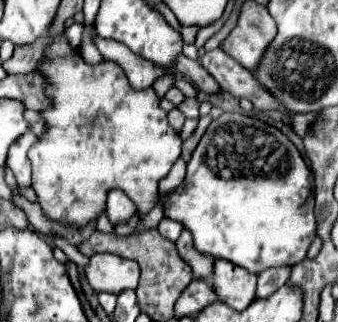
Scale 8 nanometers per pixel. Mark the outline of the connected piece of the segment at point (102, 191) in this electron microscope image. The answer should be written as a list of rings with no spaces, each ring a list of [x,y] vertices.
[[[64,33],[50,37],[36,71],[44,77],[44,93],[50,99],[50,109],[40,111],[48,127],[30,147],[28,157],[32,161],[32,189],[38,195],[44,215],[62,225],[72,225],[78,229],[86,227],[104,213],[106,195],[114,187],[122,189],[130,199],[136,199],[140,211],[148,213],[152,209],[152,199],[158,195],[158,181],[170,173],[182,147],[182,139],[170,127],[166,111],[160,109],[160,99],[154,89],[134,89],[128,83],[122,67],[108,59],[102,59],[98,65],[86,63],[78,49],[70,47]]]

